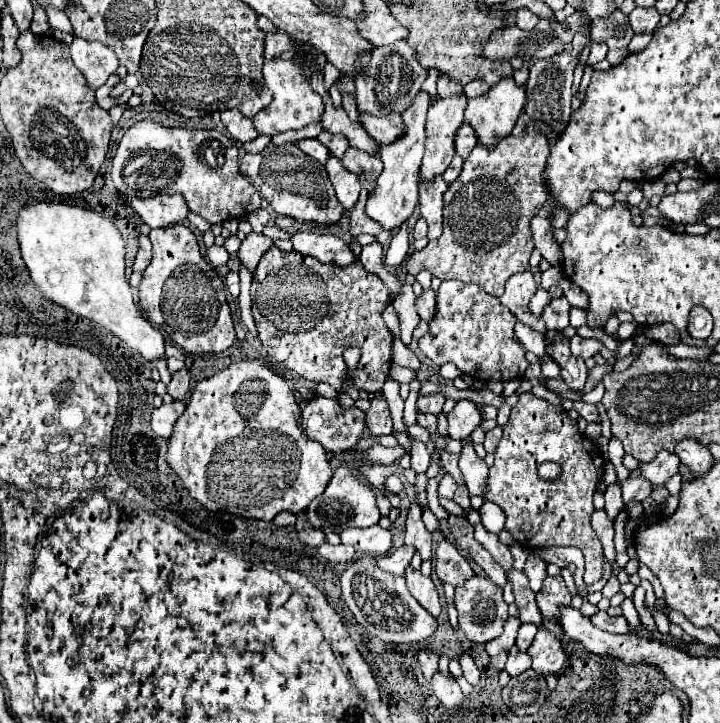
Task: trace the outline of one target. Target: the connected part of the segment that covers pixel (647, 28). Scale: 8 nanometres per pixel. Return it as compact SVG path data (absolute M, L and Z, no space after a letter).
M634 8L630 12L630 26L636 34L642 34L642 32L654 32L654 28L658 26L660 22L660 14L656 12L656 8Z

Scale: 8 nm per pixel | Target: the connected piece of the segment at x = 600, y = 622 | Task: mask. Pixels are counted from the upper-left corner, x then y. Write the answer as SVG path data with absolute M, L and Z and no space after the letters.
M598 612L596 616L592 616L592 624L610 634L628 634L630 632L630 626L624 616L608 616L606 612Z

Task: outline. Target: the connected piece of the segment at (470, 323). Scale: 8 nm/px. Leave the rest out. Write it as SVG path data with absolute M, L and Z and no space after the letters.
M448 280L436 292L436 316L428 322L430 328L418 346L438 366L454 362L462 374L470 374L474 380L508 382L524 376L528 368L524 348L514 336L514 324L516 318L496 296L486 294L476 284Z

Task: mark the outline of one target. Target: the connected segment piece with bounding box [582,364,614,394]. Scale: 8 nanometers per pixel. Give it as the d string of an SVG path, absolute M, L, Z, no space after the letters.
M610 364L592 368L592 370L590 370L590 376L588 376L584 389L582 391L585 394L590 392L592 389L594 389L598 382L602 381L602 378L604 378L604 374L610 374L610 372L614 372L614 368L612 368Z

